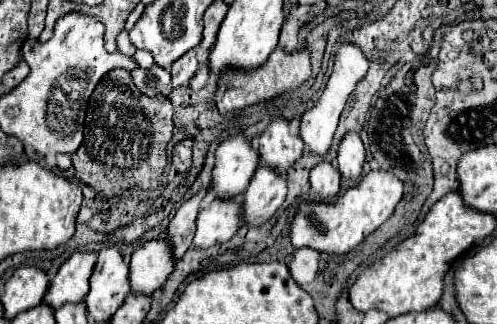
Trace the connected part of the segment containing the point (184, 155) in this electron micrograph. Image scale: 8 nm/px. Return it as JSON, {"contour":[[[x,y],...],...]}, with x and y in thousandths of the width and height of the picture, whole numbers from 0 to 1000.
{"contour":[[[370,429],[346,460],[346,509],[354,528],[374,534],[386,515],[386,429]]]}

